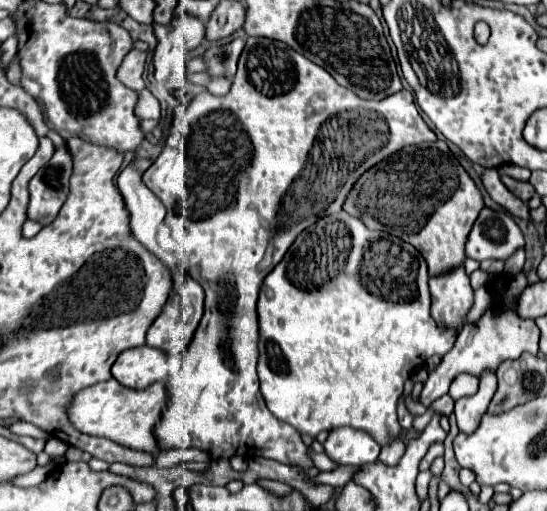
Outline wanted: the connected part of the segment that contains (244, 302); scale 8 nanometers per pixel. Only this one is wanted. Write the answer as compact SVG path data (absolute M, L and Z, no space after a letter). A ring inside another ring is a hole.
M247 38L229 94L219 98L201 92L193 102L177 108L173 128L175 126L187 132L183 140L187 154L187 200L161 201L167 208L165 224L183 242L187 252L189 274L205 290L205 314L183 354L183 368L167 380L171 400L155 428L155 436L165 450L201 448L209 452L211 458L231 458L235 454L245 458L265 456L311 470L311 448L303 444L295 428L279 422L267 410L259 392L257 300L261 284L279 260L283 260L299 232L319 218L341 210L343 198L359 174L403 146L435 142L437 136L419 116L409 90L401 90L379 102L361 100L355 92L339 86L327 70L271 38ZM367 116L369 122L373 120L371 132L383 134L367 134ZM235 140L243 140L243 148L241 144L235 148Z

